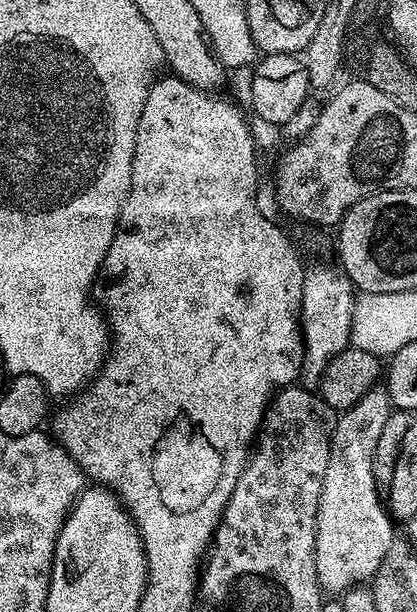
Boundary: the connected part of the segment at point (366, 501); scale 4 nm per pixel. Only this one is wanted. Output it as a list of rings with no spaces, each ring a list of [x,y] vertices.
[[[385,388],[370,389],[334,422],[328,467],[320,487],[316,515],[316,575],[326,595],[341,595],[353,585],[373,578],[396,536],[396,525],[382,507],[376,491],[374,456],[380,431],[388,423],[392,406]]]

